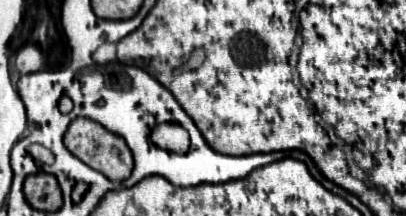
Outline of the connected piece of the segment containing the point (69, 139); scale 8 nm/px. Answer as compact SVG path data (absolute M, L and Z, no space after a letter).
M74 118L64 134L64 146L76 156L80 158L84 164L88 164L90 168L102 172L106 178L110 178L112 182L124 182L130 172L132 172L132 152L126 144L126 140L118 134L108 132L104 126L100 126L94 120L88 118Z

